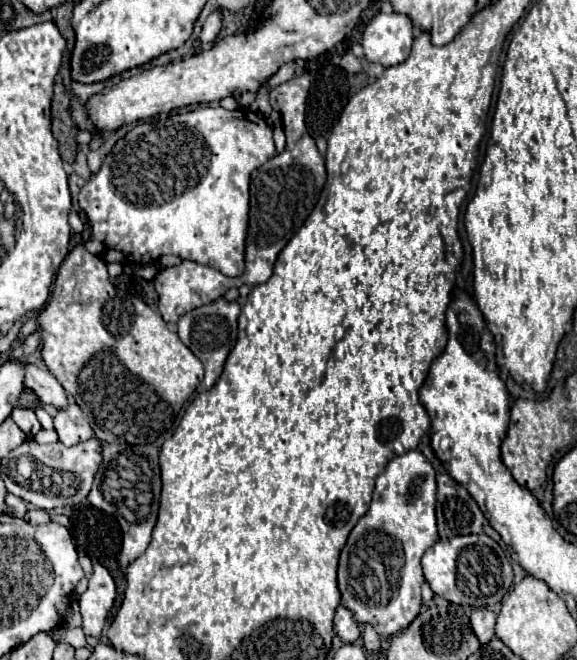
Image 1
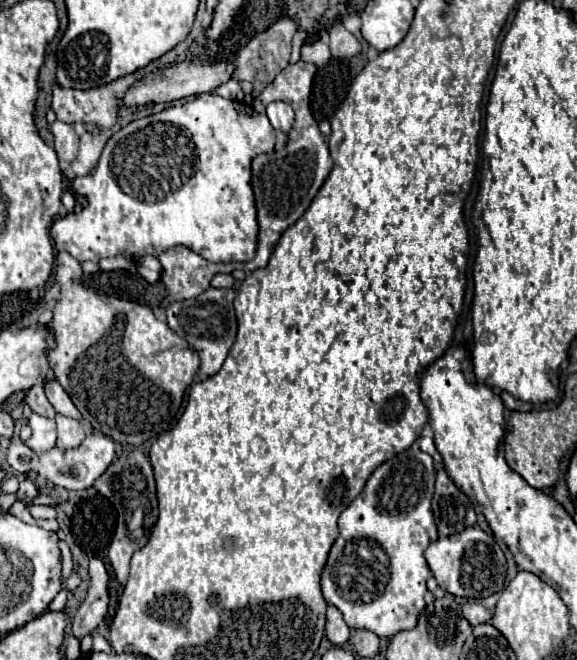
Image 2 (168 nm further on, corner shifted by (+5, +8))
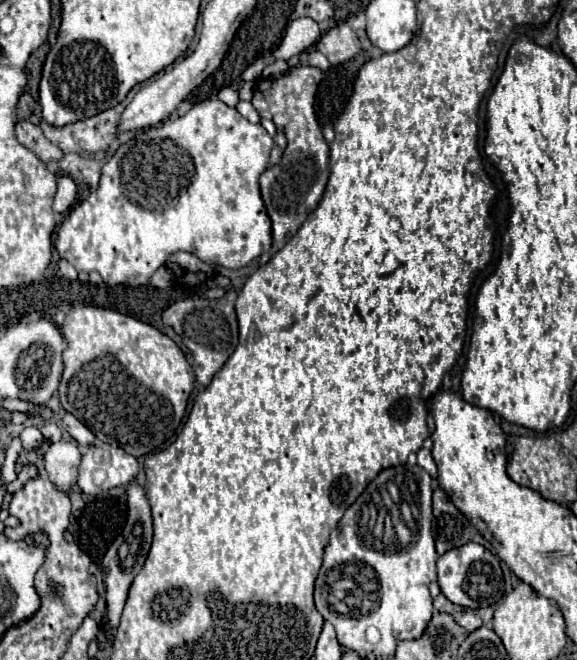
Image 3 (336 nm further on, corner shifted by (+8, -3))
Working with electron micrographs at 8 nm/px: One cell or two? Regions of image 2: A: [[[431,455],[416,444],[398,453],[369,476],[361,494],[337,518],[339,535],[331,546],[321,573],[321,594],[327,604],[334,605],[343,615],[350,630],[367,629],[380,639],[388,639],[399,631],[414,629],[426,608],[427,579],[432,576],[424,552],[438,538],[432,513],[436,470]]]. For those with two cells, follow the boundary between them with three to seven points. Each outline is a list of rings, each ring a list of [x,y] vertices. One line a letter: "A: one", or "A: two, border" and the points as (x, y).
A: one

